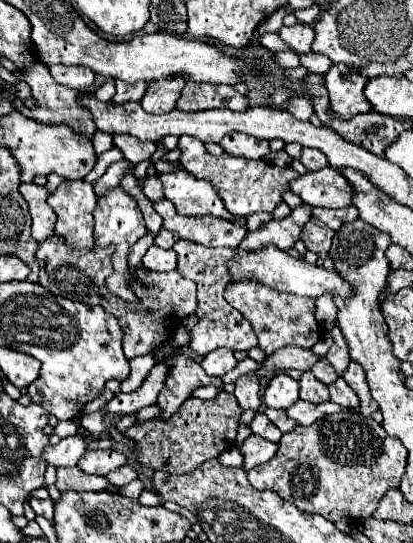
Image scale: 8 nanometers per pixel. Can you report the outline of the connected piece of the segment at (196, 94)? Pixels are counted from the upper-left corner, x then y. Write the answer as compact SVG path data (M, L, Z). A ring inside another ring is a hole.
M185 84L183 94L177 100L177 108L185 112L199 112L209 108L229 108L243 112L247 106L247 98L229 84L217 84L217 88L213 88L213 84Z

